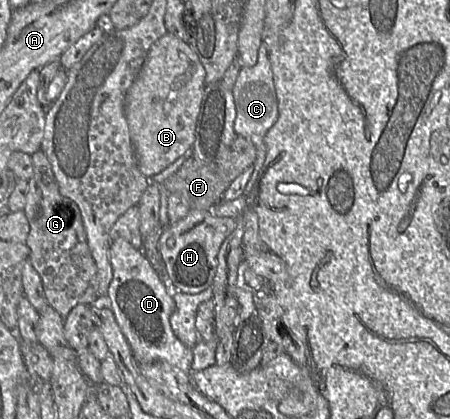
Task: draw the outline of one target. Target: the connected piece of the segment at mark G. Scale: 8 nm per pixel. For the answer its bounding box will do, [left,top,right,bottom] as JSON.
[23,151,100,317]

